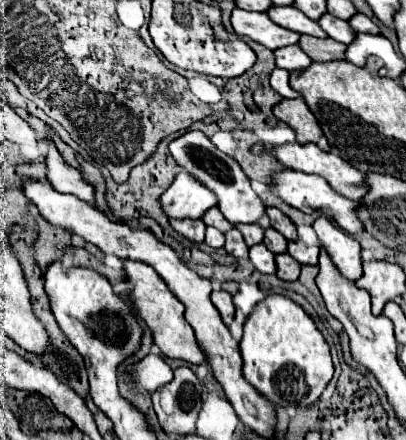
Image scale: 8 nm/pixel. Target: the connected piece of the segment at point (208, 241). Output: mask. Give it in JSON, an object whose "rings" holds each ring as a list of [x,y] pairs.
{"rings":[[[206,228],[206,238],[204,238],[204,244],[206,246],[210,246],[210,248],[214,248],[214,250],[218,250],[218,248],[222,248],[224,246],[224,234],[220,232],[220,230],[216,230],[216,228]]]}

